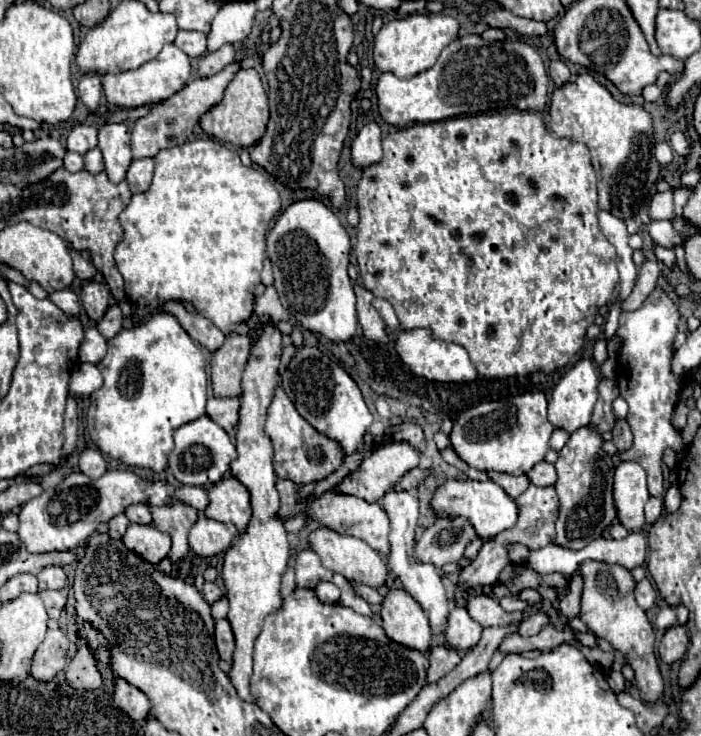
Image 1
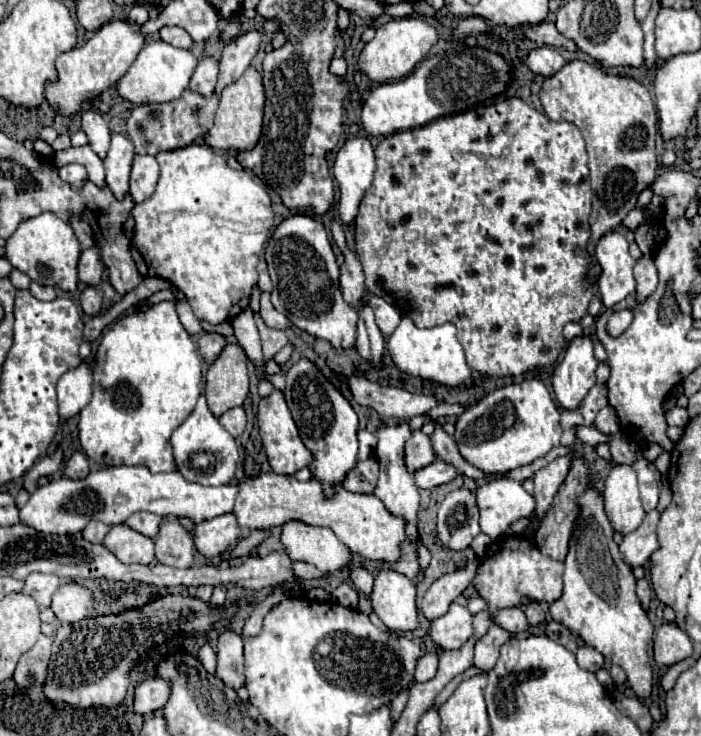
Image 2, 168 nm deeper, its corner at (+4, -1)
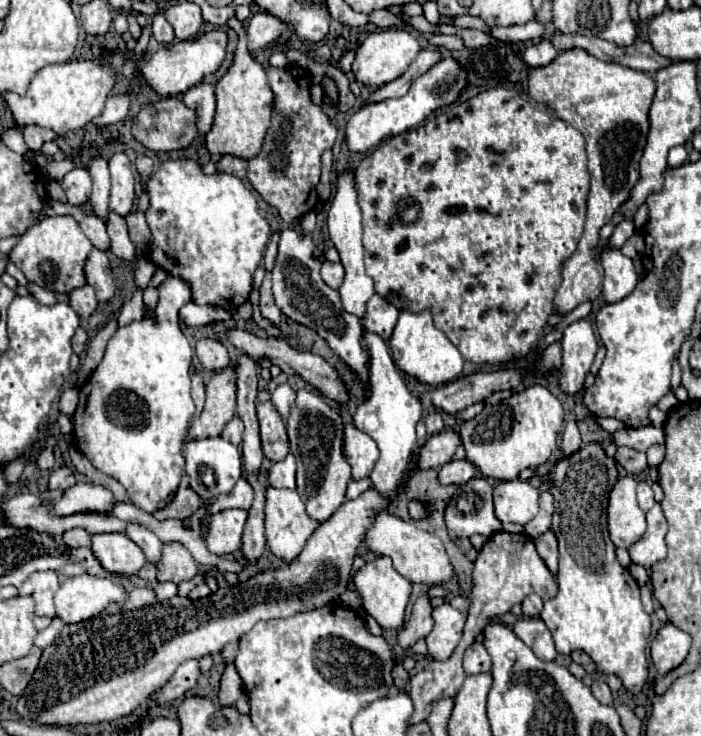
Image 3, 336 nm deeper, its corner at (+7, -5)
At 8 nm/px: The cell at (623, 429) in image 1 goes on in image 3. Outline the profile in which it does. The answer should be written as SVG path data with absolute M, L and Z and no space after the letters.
M620 446L616 450L616 462L628 472L628 474L640 474L642 470L648 468L646 464L646 454L644 452L638 452L638 450L632 450L632 448L626 448L626 446Z

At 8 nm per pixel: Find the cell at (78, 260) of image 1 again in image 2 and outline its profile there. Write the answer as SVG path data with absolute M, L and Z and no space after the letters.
M91 246L83 250L79 260L79 280L87 286L97 286L103 278L105 266L101 262L101 250L99 246Z

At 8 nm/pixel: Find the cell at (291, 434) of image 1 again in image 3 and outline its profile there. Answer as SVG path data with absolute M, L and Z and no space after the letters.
M268 400L256 406L258 420L260 420L260 436L262 436L262 450L270 462L282 462L290 454L286 426L282 422L280 412Z

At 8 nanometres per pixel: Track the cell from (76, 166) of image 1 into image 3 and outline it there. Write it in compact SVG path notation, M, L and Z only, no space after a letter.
M72 170L60 180L60 186L64 188L64 192L68 196L68 204L78 206L88 200L92 180L90 180L88 170Z

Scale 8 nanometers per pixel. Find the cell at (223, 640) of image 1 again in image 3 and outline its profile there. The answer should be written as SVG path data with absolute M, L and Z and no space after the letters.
M230 662L230 664L226 664L224 674L222 674L218 698L220 698L222 706L232 706L232 704L236 704L236 700L240 696L242 696L242 678L240 678L236 666Z

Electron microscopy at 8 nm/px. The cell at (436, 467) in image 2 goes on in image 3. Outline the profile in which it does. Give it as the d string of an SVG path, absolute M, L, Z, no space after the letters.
M452 460L438 470L438 482L442 486L448 484L464 484L476 474L476 468L468 460Z

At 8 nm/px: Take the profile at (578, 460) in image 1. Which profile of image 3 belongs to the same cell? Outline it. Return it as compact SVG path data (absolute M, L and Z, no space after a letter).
M548 530L546 534L538 536L538 538L534 540L534 544L536 544L536 550L538 550L540 558L542 558L544 564L548 566L548 570L550 570L552 574L556 574L556 570L558 570L558 540L554 538L554 532Z

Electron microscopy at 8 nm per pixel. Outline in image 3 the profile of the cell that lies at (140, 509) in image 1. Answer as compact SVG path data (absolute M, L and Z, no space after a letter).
M130 522L126 528L126 534L130 540L134 540L146 554L146 560L150 562L158 562L160 560L160 550L162 550L162 542L158 540L158 536L148 530L146 526L138 524L138 522Z

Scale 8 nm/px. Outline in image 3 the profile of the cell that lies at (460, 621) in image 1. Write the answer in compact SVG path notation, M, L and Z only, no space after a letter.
M446 602L446 604L434 608L432 618L434 618L434 628L426 636L428 652L434 660L446 660L446 658L450 658L450 654L454 652L456 644L462 638L462 628L464 628L466 616Z

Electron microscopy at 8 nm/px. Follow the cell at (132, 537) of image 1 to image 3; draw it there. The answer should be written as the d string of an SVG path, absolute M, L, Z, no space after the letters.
M124 532L116 534L94 534L92 536L92 550L100 564L114 574L138 574L144 566L146 556L142 548L134 544Z

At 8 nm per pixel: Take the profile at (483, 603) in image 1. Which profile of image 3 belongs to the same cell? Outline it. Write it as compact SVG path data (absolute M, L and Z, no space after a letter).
M520 618L512 626L512 632L528 646L534 648L536 656L542 660L554 660L556 658L556 648L550 636L550 630L540 618Z

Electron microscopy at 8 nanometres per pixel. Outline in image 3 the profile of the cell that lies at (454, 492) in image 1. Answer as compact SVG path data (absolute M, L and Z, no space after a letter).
M518 478L494 484L494 512L500 522L526 524L538 514L536 486Z

